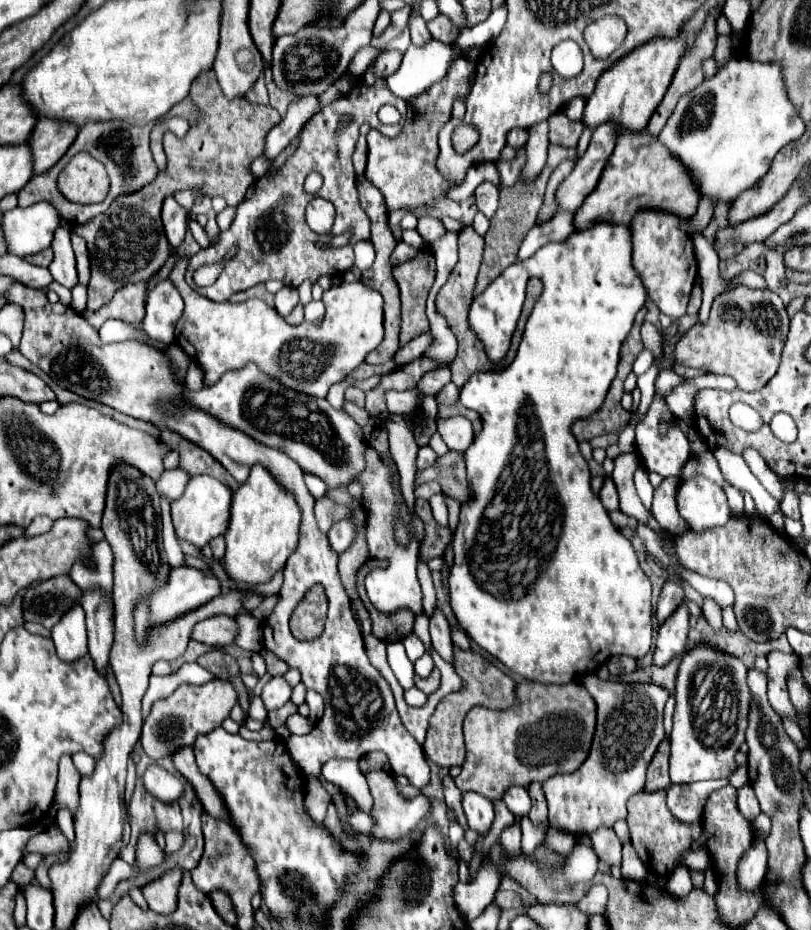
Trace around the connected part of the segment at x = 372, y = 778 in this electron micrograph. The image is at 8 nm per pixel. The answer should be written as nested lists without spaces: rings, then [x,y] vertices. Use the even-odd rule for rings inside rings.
[[[375,770],[375,772],[369,772],[369,774],[367,774],[367,782],[369,782],[371,794],[373,794],[373,800],[375,800],[375,808],[373,808],[371,816],[373,816],[375,822],[377,822],[377,826],[371,830],[371,834],[377,836],[377,838],[389,838],[389,840],[403,838],[403,836],[411,834],[411,830],[431,812],[431,800],[429,800],[425,794],[415,796],[413,802],[401,798],[401,794],[397,792],[395,776],[393,776],[393,774]]]

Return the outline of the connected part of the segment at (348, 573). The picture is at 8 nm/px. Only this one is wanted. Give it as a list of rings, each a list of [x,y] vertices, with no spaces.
[[[361,528],[359,536],[355,538],[355,542],[341,555],[339,555],[339,574],[341,581],[352,600],[358,598],[356,587],[356,574],[359,568],[369,559],[367,552],[367,544],[365,544],[365,528]]]

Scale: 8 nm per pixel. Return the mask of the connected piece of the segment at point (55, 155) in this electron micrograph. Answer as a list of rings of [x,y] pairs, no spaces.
[[[39,120],[27,140],[33,154],[33,174],[43,174],[57,164],[57,160],[67,152],[69,144],[73,144],[73,136],[77,136],[77,128],[69,128],[69,124]]]

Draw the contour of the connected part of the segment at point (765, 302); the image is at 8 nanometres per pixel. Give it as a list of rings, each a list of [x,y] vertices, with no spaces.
[[[739,286],[713,300],[707,322],[697,322],[675,344],[673,356],[663,352],[663,334],[651,322],[643,322],[641,336],[647,350],[651,350],[659,368],[665,364],[685,364],[703,368],[705,372],[717,372],[733,376],[741,390],[751,392],[765,386],[765,382],[777,372],[781,362],[781,350],[785,336],[789,334],[789,316],[783,300],[771,290],[753,290]]]

